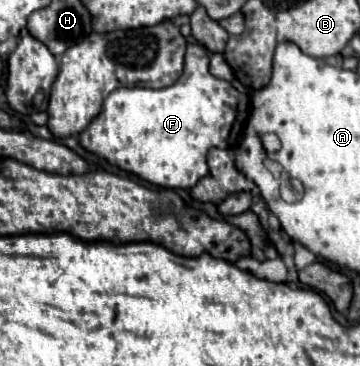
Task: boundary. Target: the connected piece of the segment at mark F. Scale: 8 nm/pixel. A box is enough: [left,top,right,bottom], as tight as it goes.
[80,43,248,189]

